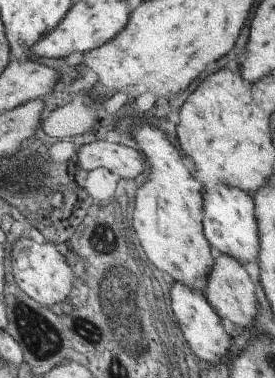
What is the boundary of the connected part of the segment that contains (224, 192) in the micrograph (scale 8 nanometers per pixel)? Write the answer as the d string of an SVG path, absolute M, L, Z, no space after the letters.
M221 185L213 188L203 186L204 218L202 226L205 237L215 253L225 254L242 263L255 263L259 253L259 232L253 197L239 188Z

